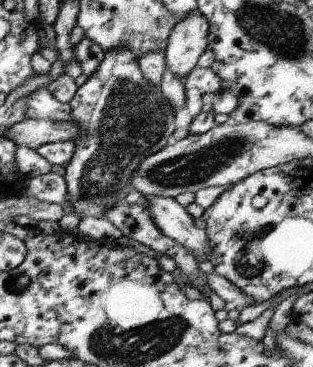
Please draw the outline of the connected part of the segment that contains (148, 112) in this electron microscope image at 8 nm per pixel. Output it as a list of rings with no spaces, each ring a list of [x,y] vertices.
[[[127,47],[105,51],[97,68],[77,87],[68,103],[71,107],[72,122],[78,126],[81,136],[73,142],[73,154],[66,162],[62,176],[66,184],[66,198],[80,219],[98,219],[124,199],[130,176],[137,170],[140,162],[168,143],[167,138],[176,129],[173,123],[174,110],[169,108],[161,91],[144,78],[138,67],[138,60]]]

